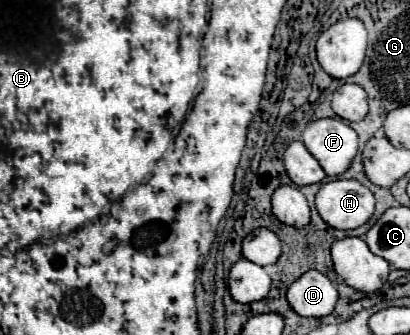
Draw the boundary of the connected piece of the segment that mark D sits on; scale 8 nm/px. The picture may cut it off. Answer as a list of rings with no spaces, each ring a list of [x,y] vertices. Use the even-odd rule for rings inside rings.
[[[308,271],[288,287],[286,299],[302,317],[324,317],[334,309],[338,291],[326,275],[320,271]]]

